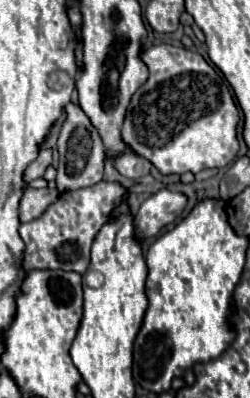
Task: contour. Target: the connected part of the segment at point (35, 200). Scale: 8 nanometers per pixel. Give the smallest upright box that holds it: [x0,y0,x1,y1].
[19,187,59,223]

